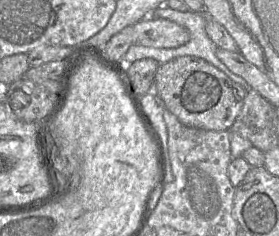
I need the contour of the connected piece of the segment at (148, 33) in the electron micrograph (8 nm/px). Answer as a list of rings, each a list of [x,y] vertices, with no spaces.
[[[148,16],[133,25],[135,44],[153,48],[176,48],[190,39],[186,28],[177,23]]]

